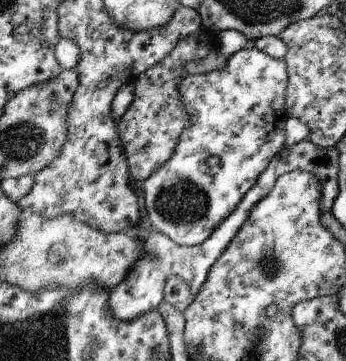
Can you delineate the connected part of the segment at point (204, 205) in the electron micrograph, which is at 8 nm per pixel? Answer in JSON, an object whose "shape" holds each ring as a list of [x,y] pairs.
{"shape":[[[251,44],[230,55],[227,65],[219,71],[203,75],[187,73],[181,93],[184,94],[192,124],[181,133],[180,143],[172,159],[157,169],[157,173],[153,173],[143,185],[143,199],[152,227],[167,234],[179,245],[201,245],[236,211],[243,196],[257,183],[271,159],[285,146],[287,124],[283,123],[283,112],[275,111],[273,103],[275,99],[284,98],[281,89],[287,87],[287,73],[284,59],[275,59]]]}

